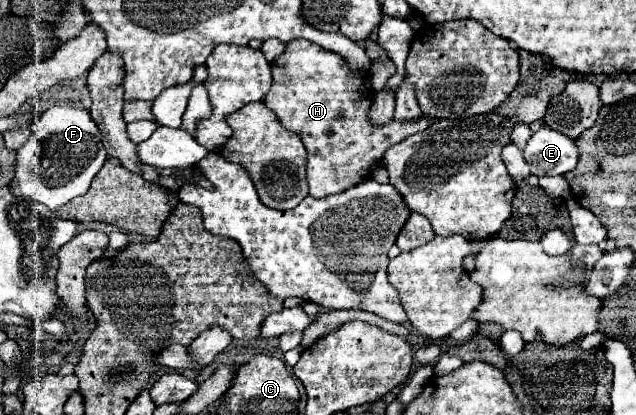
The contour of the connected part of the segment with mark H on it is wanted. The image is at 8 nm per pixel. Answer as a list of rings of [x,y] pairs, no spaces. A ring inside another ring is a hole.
[[[307,39],[285,43],[285,51],[271,63],[271,69],[273,85],[263,101],[287,131],[301,137],[309,153],[309,195],[315,199],[341,193],[365,181],[373,163],[381,161],[391,145],[427,129],[431,123],[427,117],[421,117],[411,123],[399,123],[393,119],[387,125],[373,127],[367,119],[371,105],[369,79],[353,75],[337,53],[325,51]]]

